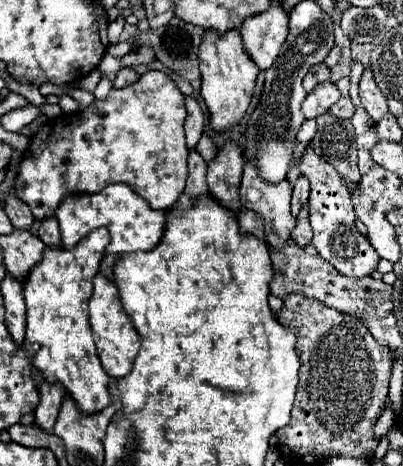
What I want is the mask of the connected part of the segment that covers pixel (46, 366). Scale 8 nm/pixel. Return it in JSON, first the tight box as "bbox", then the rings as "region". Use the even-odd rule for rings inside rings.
{"bbox":[24,227,110,411],"region":[[[106,227],[94,229],[72,249],[46,247],[42,259],[30,269],[24,285],[26,301],[26,343],[38,343],[40,351],[32,365],[40,369],[50,383],[62,383],[82,411],[100,411],[110,403],[108,375],[96,355],[96,345],[90,333],[88,299],[92,295],[92,280],[99,272],[100,259],[110,233]]]}

